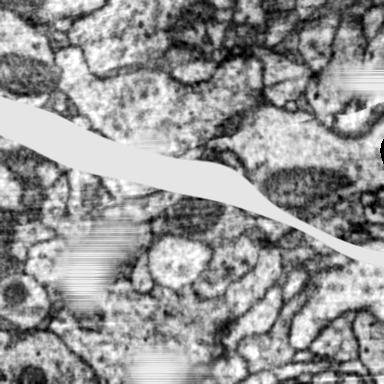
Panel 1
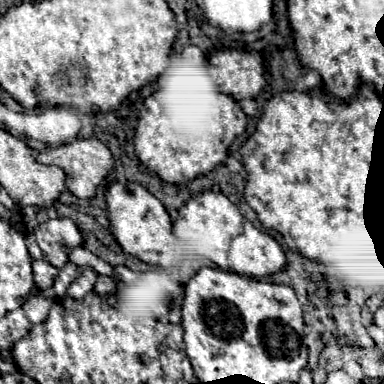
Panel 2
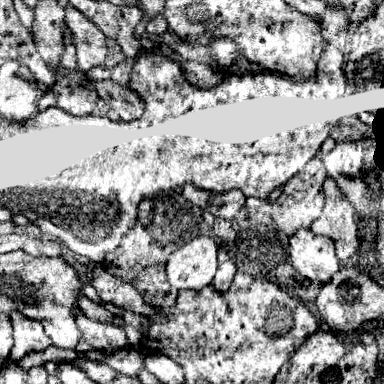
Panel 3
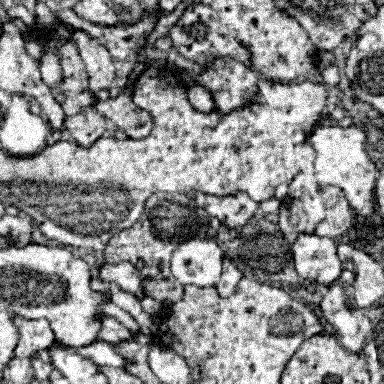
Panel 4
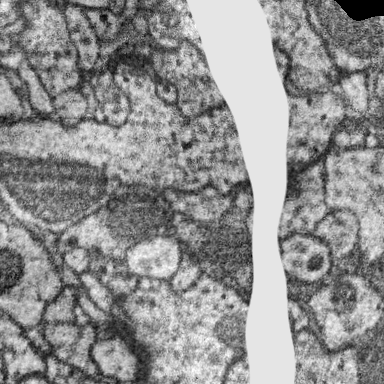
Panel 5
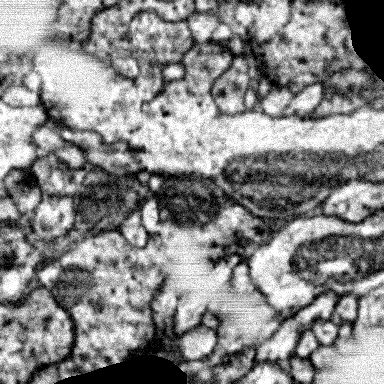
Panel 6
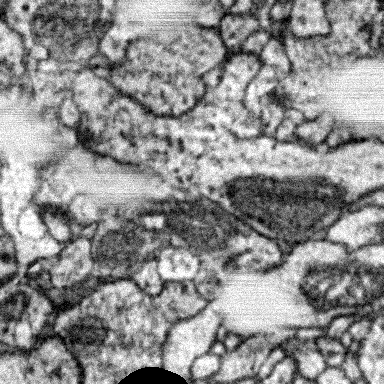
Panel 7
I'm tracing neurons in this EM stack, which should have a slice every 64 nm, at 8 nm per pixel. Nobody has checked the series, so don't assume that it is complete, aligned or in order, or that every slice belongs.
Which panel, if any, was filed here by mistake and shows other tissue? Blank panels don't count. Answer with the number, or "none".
2

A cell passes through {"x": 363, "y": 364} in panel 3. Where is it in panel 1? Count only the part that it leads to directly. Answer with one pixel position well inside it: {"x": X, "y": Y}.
{"x": 34, "y": 378}

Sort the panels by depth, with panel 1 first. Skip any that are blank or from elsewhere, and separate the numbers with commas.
1, 3, 4, 5, 6, 7

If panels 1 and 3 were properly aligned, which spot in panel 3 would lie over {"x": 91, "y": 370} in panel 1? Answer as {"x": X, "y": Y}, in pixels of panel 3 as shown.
{"x": 275, "y": 374}

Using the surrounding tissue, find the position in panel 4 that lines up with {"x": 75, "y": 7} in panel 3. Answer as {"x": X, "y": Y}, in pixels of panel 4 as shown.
{"x": 82, "y": 35}

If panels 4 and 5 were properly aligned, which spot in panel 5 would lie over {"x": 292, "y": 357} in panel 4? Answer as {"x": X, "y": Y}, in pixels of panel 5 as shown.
{"x": 232, "y": 358}

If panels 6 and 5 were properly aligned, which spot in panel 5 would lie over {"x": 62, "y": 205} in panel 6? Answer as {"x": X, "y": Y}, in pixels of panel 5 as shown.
{"x": 290, "y": 249}

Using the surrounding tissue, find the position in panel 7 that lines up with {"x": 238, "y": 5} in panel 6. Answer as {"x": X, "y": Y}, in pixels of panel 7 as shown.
{"x": 271, "y": 14}

